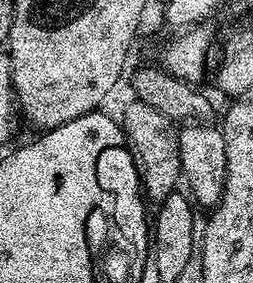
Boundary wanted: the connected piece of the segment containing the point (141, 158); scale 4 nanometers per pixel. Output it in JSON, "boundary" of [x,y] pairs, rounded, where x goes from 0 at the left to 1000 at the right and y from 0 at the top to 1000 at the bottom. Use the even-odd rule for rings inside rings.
{"boundary":[[[518,357],[486,392],[478,445],[510,544],[534,562],[534,590],[549,604],[549,636],[565,647],[569,693],[597,710],[640,710],[652,696],[696,686],[704,661],[692,657],[704,647],[711,657],[723,615],[696,438],[668,413],[621,399],[621,385],[601,385],[593,371]]]}

